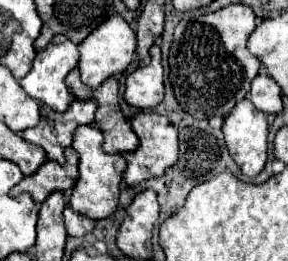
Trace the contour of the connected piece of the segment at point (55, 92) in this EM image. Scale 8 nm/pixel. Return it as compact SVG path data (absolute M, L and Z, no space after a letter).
M58 35L54 37L46 49L38 51L36 53L36 59L34 59L34 67L30 69L30 73L20 81L24 91L34 97L36 101L40 103L46 103L48 107L52 107L54 111L66 111L66 107L72 103L72 93L70 89L66 87L64 83L64 77L74 69L78 67L78 59L80 59L80 53L78 53L78 47L66 39L66 35Z

